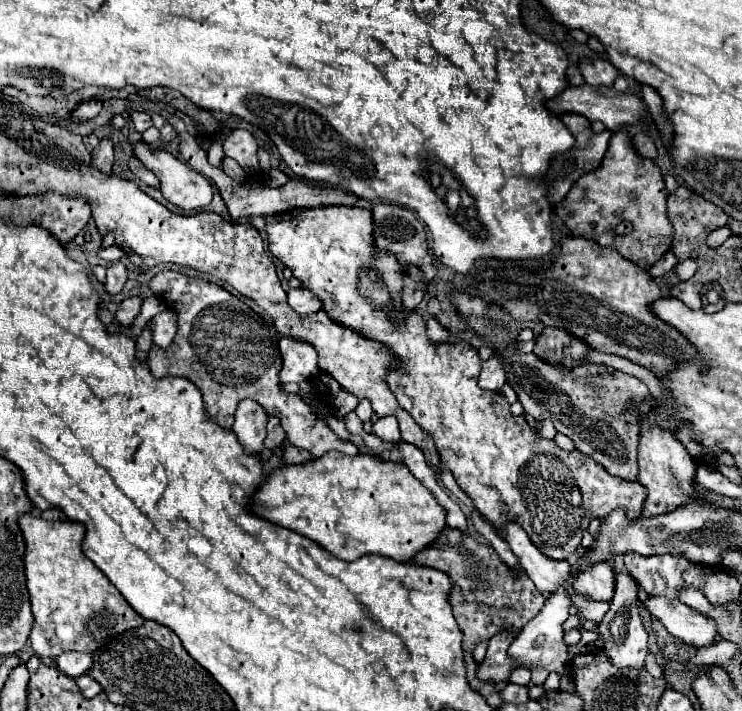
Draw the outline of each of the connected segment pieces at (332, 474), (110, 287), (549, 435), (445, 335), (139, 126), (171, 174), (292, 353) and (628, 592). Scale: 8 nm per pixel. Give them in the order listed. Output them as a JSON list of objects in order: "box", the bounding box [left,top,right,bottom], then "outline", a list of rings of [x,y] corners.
[{"box":[249,451,445,563],"outline":[[[329,451],[301,465],[285,465],[271,471],[249,499],[249,509],[265,521],[301,533],[343,561],[353,561],[361,555],[375,553],[393,561],[411,563],[413,555],[429,547],[429,543],[433,543],[437,537],[437,531],[445,527],[445,511],[433,499],[431,491],[425,489],[407,467],[377,463],[373,455],[349,457],[337,451]]]},{"box":[103,261,127,295],"outline":[[[117,261],[107,269],[107,279],[103,285],[109,295],[117,295],[117,293],[121,293],[125,281],[127,281],[127,269],[121,261]]]},{"box":[531,419,555,439],"outline":[[[549,419],[547,421],[533,421],[531,423],[531,427],[537,431],[537,435],[539,437],[543,437],[543,439],[553,439],[555,437],[555,427],[549,423]]]},{"box":[427,319,449,345],"outline":[[[429,319],[427,321],[427,337],[433,345],[441,345],[441,343],[449,341],[449,331],[437,319]]]},{"box":[131,111,153,133],"outline":[[[135,111],[135,113],[131,113],[131,121],[133,121],[133,125],[135,125],[135,129],[141,133],[141,131],[145,131],[145,129],[149,129],[153,123],[151,123],[151,117],[147,115],[147,113],[139,113],[139,111]]]},{"box":[135,143,213,211],"outline":[[[145,143],[135,145],[135,155],[145,163],[145,167],[153,169],[161,181],[163,197],[187,211],[201,211],[213,199],[211,183],[189,165],[181,163],[167,151],[153,151]]]},{"box":[279,339,319,383],"outline":[[[279,339],[279,353],[281,353],[281,383],[303,383],[309,377],[319,373],[317,367],[317,351],[305,343],[297,343],[295,339]]]},{"box":[597,573,647,671],"outline":[[[617,573],[617,585],[615,595],[611,599],[611,607],[607,615],[603,617],[597,631],[603,637],[603,653],[607,655],[609,663],[613,663],[617,669],[635,669],[641,671],[647,657],[647,631],[643,627],[643,621],[639,617],[639,599],[637,599],[637,583],[625,573]]]}]

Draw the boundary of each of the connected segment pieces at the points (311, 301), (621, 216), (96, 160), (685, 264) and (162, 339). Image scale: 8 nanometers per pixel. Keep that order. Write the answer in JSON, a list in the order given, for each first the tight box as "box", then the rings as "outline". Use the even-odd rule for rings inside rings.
[{"box":[287,289,321,315],"outline":[[[289,289],[287,291],[287,303],[289,307],[293,307],[293,311],[297,311],[299,315],[309,315],[321,309],[321,301],[317,297],[313,297],[311,291],[305,289]]]},{"box":[555,133,673,269],"outline":[[[617,133],[609,143],[601,167],[583,175],[567,197],[555,205],[555,211],[573,235],[591,239],[601,247],[611,247],[635,265],[649,269],[669,251],[673,241],[673,227],[669,227],[665,201],[667,189],[659,167],[651,159],[637,157],[629,137],[625,133]],[[621,221],[629,221],[633,225],[629,235],[613,233]]]},{"box":[93,137,113,173],"outline":[[[109,137],[101,139],[101,143],[93,149],[93,167],[99,167],[99,171],[111,173],[113,165],[113,141]]]},{"box":[673,259,697,281],"outline":[[[687,259],[679,262],[673,267],[674,272],[681,281],[690,279],[697,269],[697,261],[695,259]]]},{"box":[149,309,177,349],"outline":[[[173,309],[157,313],[149,321],[149,327],[153,331],[153,343],[165,349],[169,347],[169,343],[173,343],[173,335],[177,333],[177,313]]]}]

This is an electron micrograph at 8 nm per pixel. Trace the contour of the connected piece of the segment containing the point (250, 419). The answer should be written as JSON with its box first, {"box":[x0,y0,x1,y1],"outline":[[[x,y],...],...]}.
{"box":[233,399,267,455],"outline":[[[243,399],[237,405],[233,433],[237,435],[241,447],[245,449],[247,455],[259,455],[265,449],[265,445],[263,445],[265,425],[267,425],[267,413],[257,401]]]}

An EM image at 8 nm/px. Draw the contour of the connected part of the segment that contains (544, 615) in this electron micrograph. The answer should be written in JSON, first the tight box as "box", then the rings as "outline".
{"box":[509,591,571,677],"outline":[[[555,591],[549,601],[543,605],[537,617],[533,617],[513,639],[509,647],[509,657],[517,661],[519,667],[543,667],[549,673],[557,673],[561,677],[569,675],[569,665],[571,665],[571,655],[567,653],[567,645],[563,641],[563,621],[569,617],[569,595],[565,591]]]}

